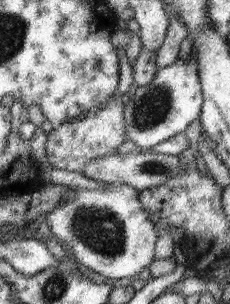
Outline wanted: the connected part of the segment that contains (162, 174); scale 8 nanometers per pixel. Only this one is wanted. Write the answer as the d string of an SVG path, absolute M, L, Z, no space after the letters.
M141 150L125 155L116 154L94 159L80 169L80 172L86 176L101 180L106 184L126 183L132 188L135 188L138 193L164 184L167 180L175 176L175 174L180 173L180 171L182 171L182 160L178 156L152 152L148 154L148 152L141 152Z

